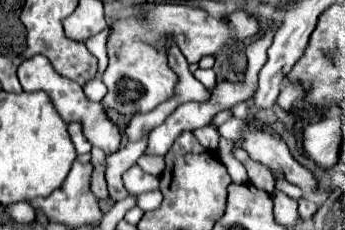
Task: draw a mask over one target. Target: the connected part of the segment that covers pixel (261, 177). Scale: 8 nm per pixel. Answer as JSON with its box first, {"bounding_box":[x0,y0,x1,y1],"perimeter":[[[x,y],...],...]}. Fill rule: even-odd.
{"bounding_box":[233,149,275,193],"perimeter":[[[239,149],[233,151],[233,157],[239,159],[239,161],[245,165],[251,185],[255,185],[257,189],[263,189],[263,191],[267,191],[267,193],[271,193],[271,191],[275,189],[275,177],[273,177],[273,173],[269,171],[269,167],[257,163],[257,161],[251,161],[249,155],[247,155],[245,151],[239,151]]]}

